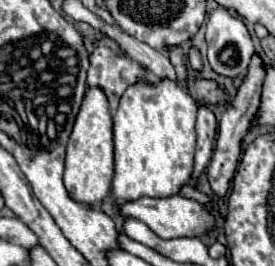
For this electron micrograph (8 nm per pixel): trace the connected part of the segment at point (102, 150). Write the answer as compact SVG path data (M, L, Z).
M88 88L82 108L78 112L68 150L66 150L66 172L64 172L64 184L68 194L72 194L72 200L100 208L104 198L110 192L110 182L114 174L114 154L112 154L112 116L108 110L108 100L102 90Z

